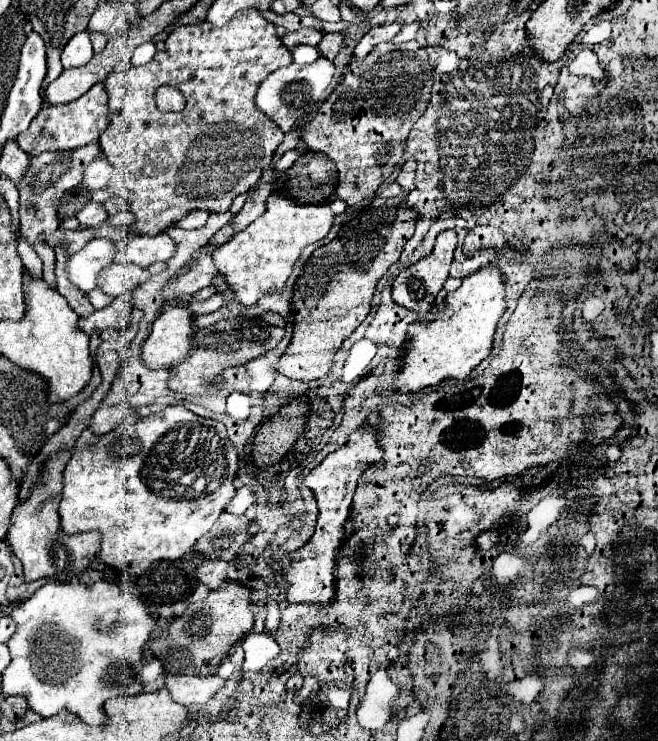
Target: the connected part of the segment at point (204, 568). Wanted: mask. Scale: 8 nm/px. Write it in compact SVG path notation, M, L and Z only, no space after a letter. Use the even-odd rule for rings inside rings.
M233 559L233 561L205 561L197 567L197 579L205 585L209 585L211 589L215 587L221 587L221 583L227 583L229 577L227 577L227 571L229 569L239 569L243 567L239 559Z

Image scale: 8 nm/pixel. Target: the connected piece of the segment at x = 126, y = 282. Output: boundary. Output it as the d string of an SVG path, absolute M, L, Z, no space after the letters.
M115 263L103 273L103 277L99 279L99 287L115 299L135 289L141 283L141 279L143 279L143 269L139 269L135 263L121 263L121 265Z

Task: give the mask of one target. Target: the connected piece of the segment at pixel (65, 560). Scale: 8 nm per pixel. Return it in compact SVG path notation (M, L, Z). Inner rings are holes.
M65 449L49 457L41 467L41 475L37 477L37 483L33 485L29 497L21 501L13 511L11 527L7 533L7 543L11 545L13 553L21 559L27 581L41 579L41 577L51 577L61 583L71 581L77 573L87 569L87 565L99 551L101 531L87 531L81 535L65 535L61 531L57 503L61 499L63 469L69 463L71 455L73 455L73 449Z

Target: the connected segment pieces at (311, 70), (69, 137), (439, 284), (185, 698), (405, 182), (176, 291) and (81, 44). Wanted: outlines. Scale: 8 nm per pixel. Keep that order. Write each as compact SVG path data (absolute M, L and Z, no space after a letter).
M325 57L307 65L307 67L299 67L295 63L289 65L289 67L281 67L279 71L273 71L261 83L257 97L255 97L255 103L267 117L271 117L283 129L283 133L289 133L289 131L293 131L291 127L295 127L297 121L299 121L301 107L305 107L309 103L319 103L323 91L331 83L333 75L335 75L335 65Z
M97 83L89 89L83 97L65 103L65 105L45 105L37 117L33 119L31 127L19 135L17 145L29 153L31 157L43 151L69 151L93 143L109 125L109 107L107 107L107 91L103 83Z
M455 231L439 233L433 253L429 257L421 259L421 261L417 261L409 269L399 273L399 277L393 283L393 301L407 307L407 309L411 309L411 311L429 311L435 303L437 293L443 289L443 285L449 277L449 267L453 263L455 247L457 247L457 233Z
M167 675L167 689L173 699L181 705L205 705L225 685L223 677L189 677L189 675Z
M413 161L403 163L403 167L401 167L399 175L397 175L397 183L399 183L403 189L407 189L407 191L415 189L415 163L413 163Z
M195 251L193 261L191 261L191 271L183 277L171 279L169 285L165 287L165 301L171 303L173 299L181 297L183 293L197 293L199 289L211 285L211 279L217 275L217 269L213 267L211 251Z
M81 31L77 35L71 37L71 41L65 45L63 53L61 53L61 63L65 69L71 67L81 67L87 65L93 57L93 47L91 47L91 39L87 31Z

